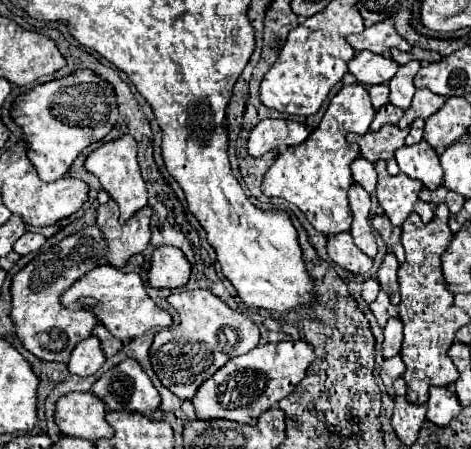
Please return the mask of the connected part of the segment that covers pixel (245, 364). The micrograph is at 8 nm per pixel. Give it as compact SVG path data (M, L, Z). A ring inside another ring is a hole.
M305 340L279 342L279 344L259 344L243 356L229 360L221 372L213 374L201 392L193 398L195 414L201 420L225 418L241 424L257 424L257 418L275 406L281 398L289 396L295 386L305 378L307 368L315 360L313 346Z

